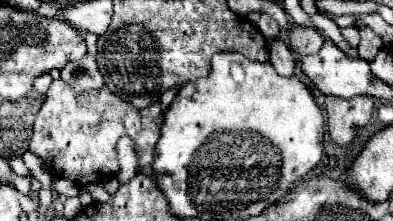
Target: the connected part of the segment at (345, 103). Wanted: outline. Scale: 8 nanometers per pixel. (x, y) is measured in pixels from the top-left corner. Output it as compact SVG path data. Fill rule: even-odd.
M327 96L325 102L327 110L327 128L337 146L349 146L357 130L363 128L375 110L373 98L357 96L357 98L337 98Z

